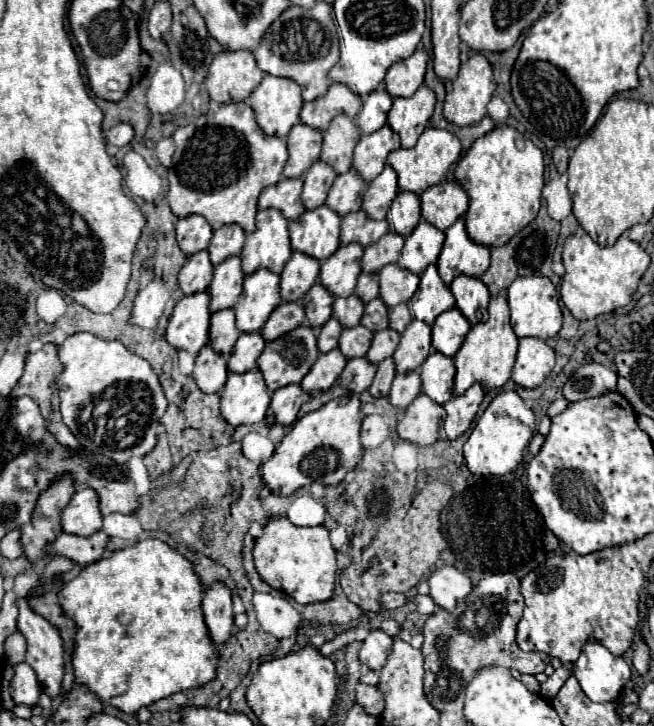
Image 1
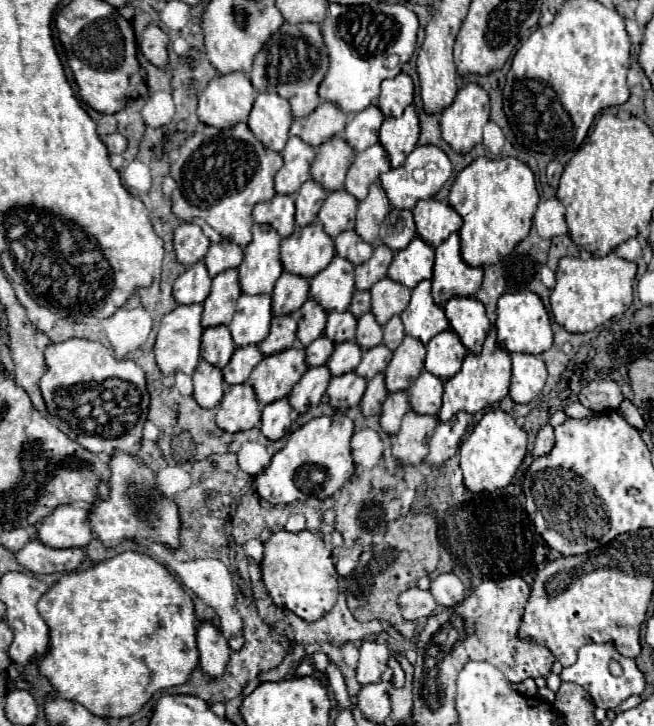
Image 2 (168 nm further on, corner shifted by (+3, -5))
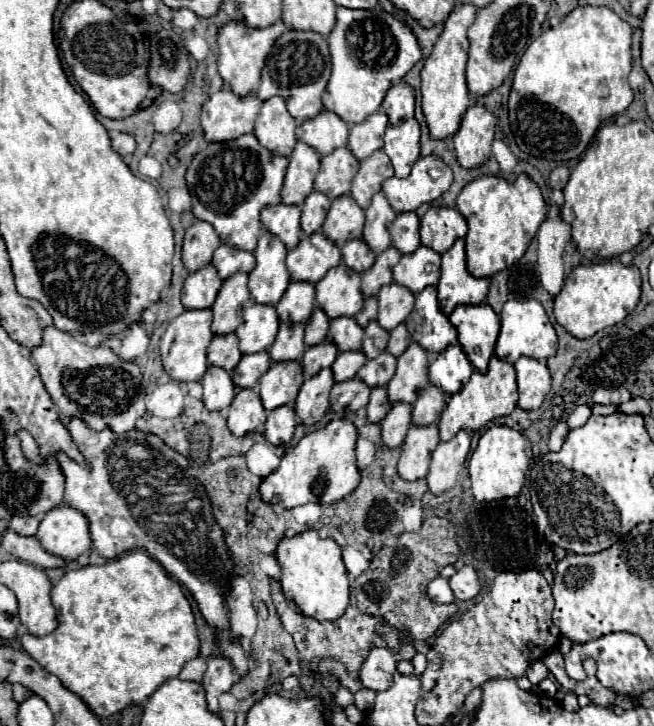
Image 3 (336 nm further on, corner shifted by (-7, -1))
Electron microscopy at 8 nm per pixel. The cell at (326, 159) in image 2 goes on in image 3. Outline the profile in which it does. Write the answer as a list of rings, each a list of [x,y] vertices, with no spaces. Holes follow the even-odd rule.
[[[347,146],[333,150],[321,158],[321,170],[315,178],[315,190],[327,194],[331,200],[349,194],[351,180],[359,170],[359,160]]]

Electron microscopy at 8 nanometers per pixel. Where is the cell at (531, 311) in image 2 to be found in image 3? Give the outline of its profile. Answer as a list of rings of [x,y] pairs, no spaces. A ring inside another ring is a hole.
[[[533,298],[505,302],[503,312],[501,312],[501,332],[497,338],[495,354],[501,360],[515,362],[521,356],[547,360],[549,356],[555,356],[555,352],[557,352],[557,334],[555,334],[555,328],[551,324],[545,308],[541,306],[541,302],[533,300]]]

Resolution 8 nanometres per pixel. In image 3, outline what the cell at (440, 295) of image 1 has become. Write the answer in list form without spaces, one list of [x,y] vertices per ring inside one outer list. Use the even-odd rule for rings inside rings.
[[[427,286],[417,294],[415,308],[405,320],[409,332],[411,332],[411,322],[413,322],[413,340],[429,352],[441,352],[449,344],[457,342],[455,326],[451,326],[449,318],[441,312],[437,304],[435,286]]]

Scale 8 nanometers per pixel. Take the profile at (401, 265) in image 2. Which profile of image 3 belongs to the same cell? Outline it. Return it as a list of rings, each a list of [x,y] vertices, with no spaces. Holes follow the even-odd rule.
[[[419,246],[415,252],[401,256],[393,270],[397,284],[409,288],[413,294],[425,286],[435,286],[441,274],[441,254],[429,246]]]

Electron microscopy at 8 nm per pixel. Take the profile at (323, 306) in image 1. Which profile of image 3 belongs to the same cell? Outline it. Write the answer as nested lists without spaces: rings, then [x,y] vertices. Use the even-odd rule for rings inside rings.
[[[315,308],[305,324],[305,344],[307,346],[321,344],[327,338],[327,330],[329,330],[327,314],[323,314],[321,308]]]

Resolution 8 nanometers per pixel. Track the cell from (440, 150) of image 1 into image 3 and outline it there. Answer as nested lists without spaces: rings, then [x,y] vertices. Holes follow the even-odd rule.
[[[429,154],[421,156],[407,178],[387,178],[383,192],[395,212],[413,212],[423,204],[435,202],[451,188],[453,170],[443,158]]]

